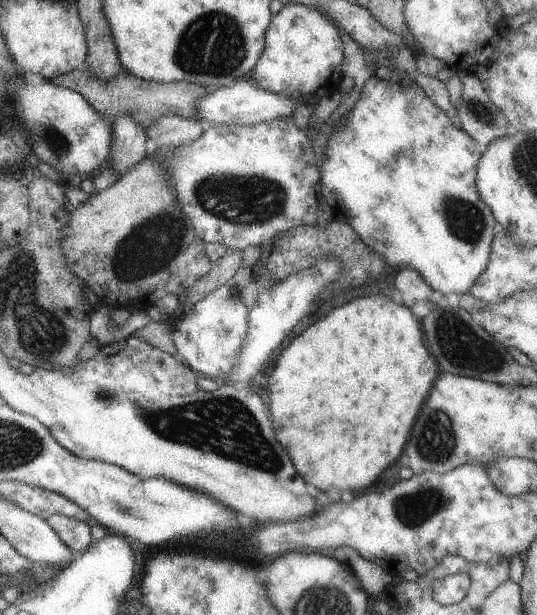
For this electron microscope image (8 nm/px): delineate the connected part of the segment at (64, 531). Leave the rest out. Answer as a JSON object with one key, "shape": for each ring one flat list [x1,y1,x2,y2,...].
{"shape":[[61,514,49,516,45,521,72,552,82,552,91,544,90,522,79,521]]}

